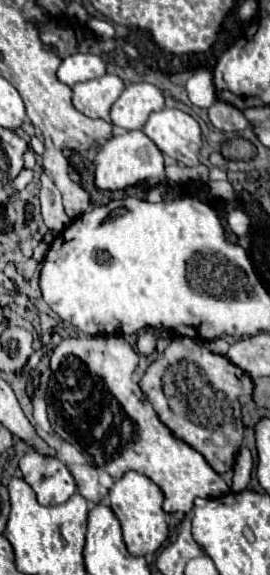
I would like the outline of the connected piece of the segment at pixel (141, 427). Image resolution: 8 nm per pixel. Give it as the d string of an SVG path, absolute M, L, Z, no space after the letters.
M91 336L91 338L65 338L51 354L51 380L47 390L47 416L53 432L65 442L73 444L87 460L87 464L105 470L115 480L125 472L135 470L151 478L163 492L163 510L165 512L189 512L193 500L199 498L219 498L229 492L225 480L207 464L207 460L191 450L185 442L179 442L167 426L157 418L153 406L147 402L139 384L133 382L133 372L137 368L139 356L129 346L123 336Z

